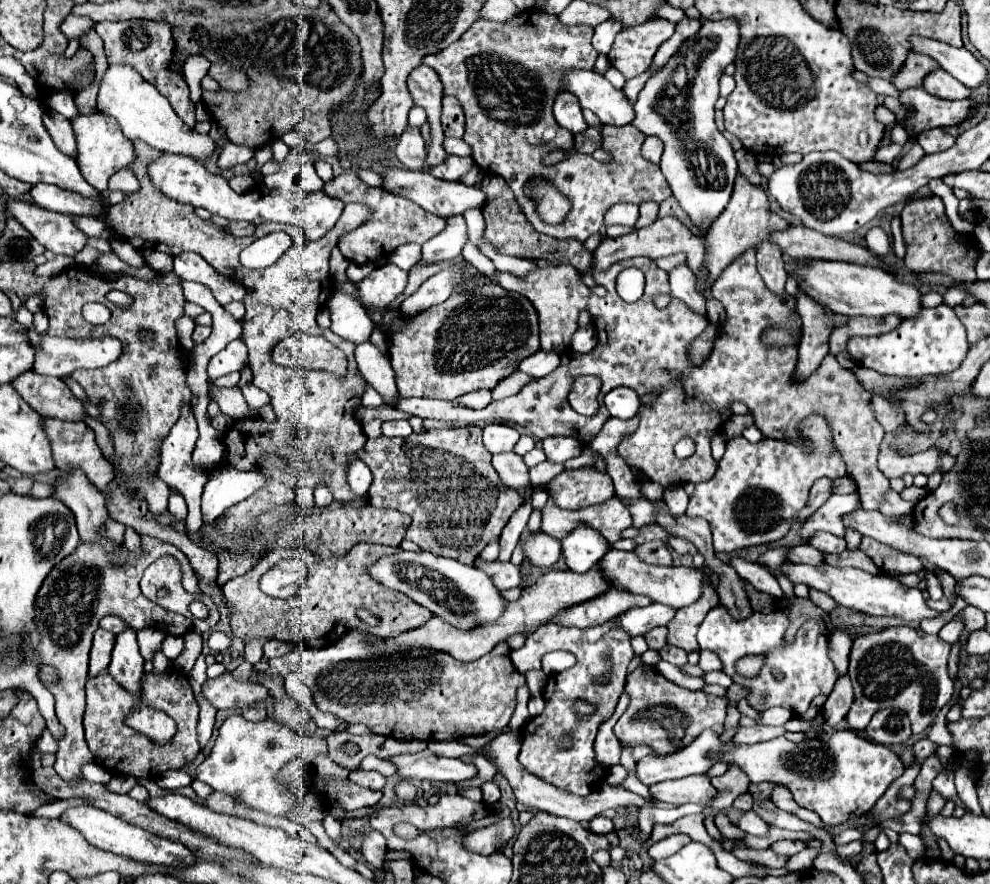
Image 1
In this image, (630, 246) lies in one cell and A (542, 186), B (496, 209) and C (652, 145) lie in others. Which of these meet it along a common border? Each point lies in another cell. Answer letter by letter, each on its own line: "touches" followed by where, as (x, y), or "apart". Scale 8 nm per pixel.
A: apart
B: touches (590, 263)
C: apart

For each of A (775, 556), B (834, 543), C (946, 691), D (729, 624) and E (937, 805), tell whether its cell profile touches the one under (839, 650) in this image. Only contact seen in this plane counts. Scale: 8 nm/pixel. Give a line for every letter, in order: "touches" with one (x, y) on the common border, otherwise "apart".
A: apart
B: apart
C: touches (849, 657)
D: touches (831, 657)
E: apart

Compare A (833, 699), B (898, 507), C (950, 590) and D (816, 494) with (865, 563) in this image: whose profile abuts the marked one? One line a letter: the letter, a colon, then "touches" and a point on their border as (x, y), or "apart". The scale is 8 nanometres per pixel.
A: apart
B: apart
C: apart
D: apart

